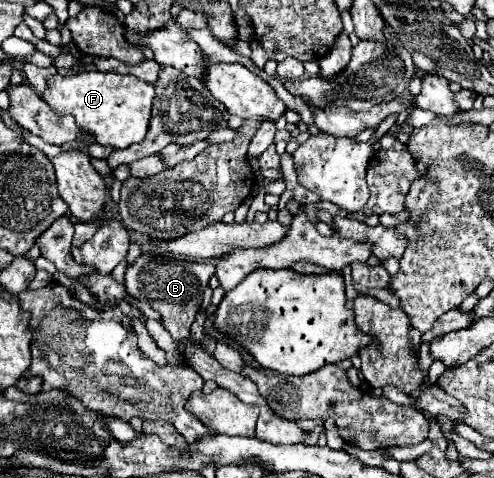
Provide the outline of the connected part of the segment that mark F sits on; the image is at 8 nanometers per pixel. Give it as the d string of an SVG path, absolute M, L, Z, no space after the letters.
M80 73L80 75L50 75L42 93L44 101L60 115L72 115L82 129L92 131L96 143L126 149L144 141L150 121L150 107L154 99L154 85L140 81L134 75L118 73Z

